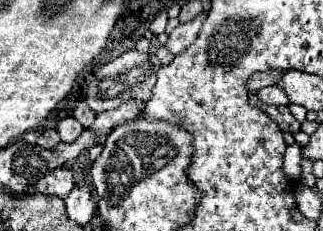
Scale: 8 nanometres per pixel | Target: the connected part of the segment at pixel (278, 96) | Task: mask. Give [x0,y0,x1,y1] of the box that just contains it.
[255,86,289,106]

